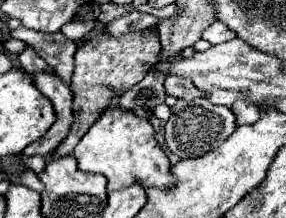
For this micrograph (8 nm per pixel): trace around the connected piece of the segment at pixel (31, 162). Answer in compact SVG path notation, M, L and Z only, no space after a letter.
M20 155L20 163L26 169L32 169L34 173L42 173L44 167L46 167L46 159L40 157L40 155L36 155L36 157L24 157L24 155Z

